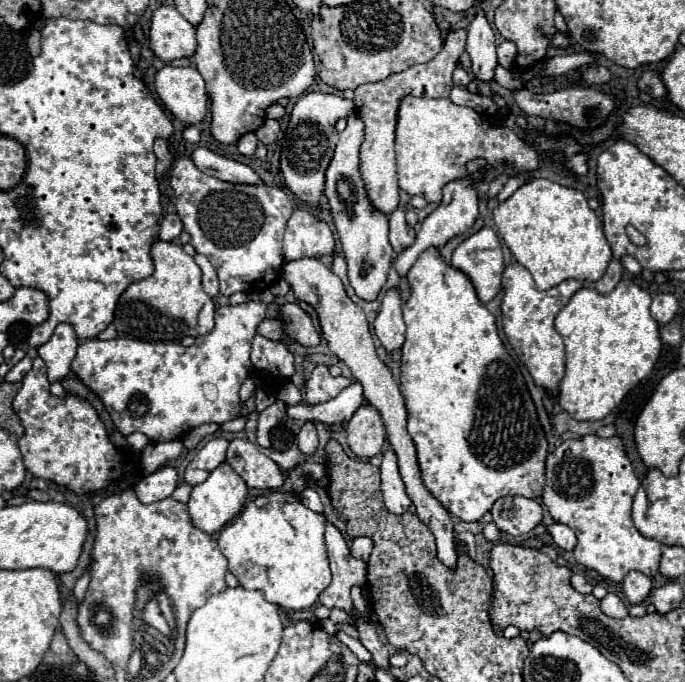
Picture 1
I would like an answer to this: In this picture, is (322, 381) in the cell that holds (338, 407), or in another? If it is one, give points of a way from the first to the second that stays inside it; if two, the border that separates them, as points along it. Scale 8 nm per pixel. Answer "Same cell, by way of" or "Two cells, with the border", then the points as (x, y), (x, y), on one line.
Two cells, with the border (309, 404), (322, 404), (323, 402), (328, 402), (329, 400), (336, 398), (345, 388), (347, 388), (347, 386), (353, 384), (354, 381)

